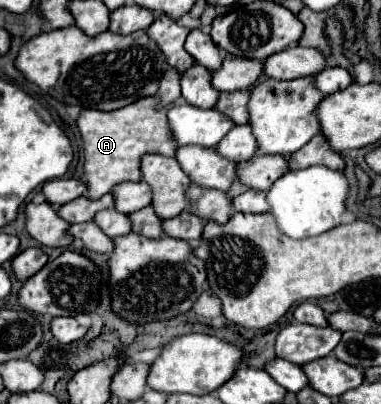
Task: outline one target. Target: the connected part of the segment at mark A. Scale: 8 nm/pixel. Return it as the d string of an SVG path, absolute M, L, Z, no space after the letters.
M145 97L143 101L135 101L135 105L127 105L115 111L93 111L83 109L77 117L77 127L83 139L85 151L85 185L89 199L99 199L109 193L113 185L123 181L139 181L141 179L141 157L145 153L159 155L175 155L175 141L167 129L167 107L157 107L157 97Z

